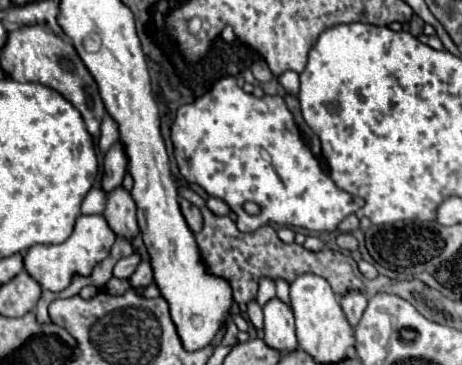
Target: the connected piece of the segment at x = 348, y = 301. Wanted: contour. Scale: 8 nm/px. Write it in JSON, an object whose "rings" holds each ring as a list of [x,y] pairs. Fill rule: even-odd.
{"rings":[[[349,290],[347,294],[343,294],[339,298],[339,304],[341,304],[341,308],[343,308],[349,324],[355,326],[359,322],[359,318],[363,316],[363,312],[365,312],[367,296],[363,292],[359,292],[359,290]]]}

